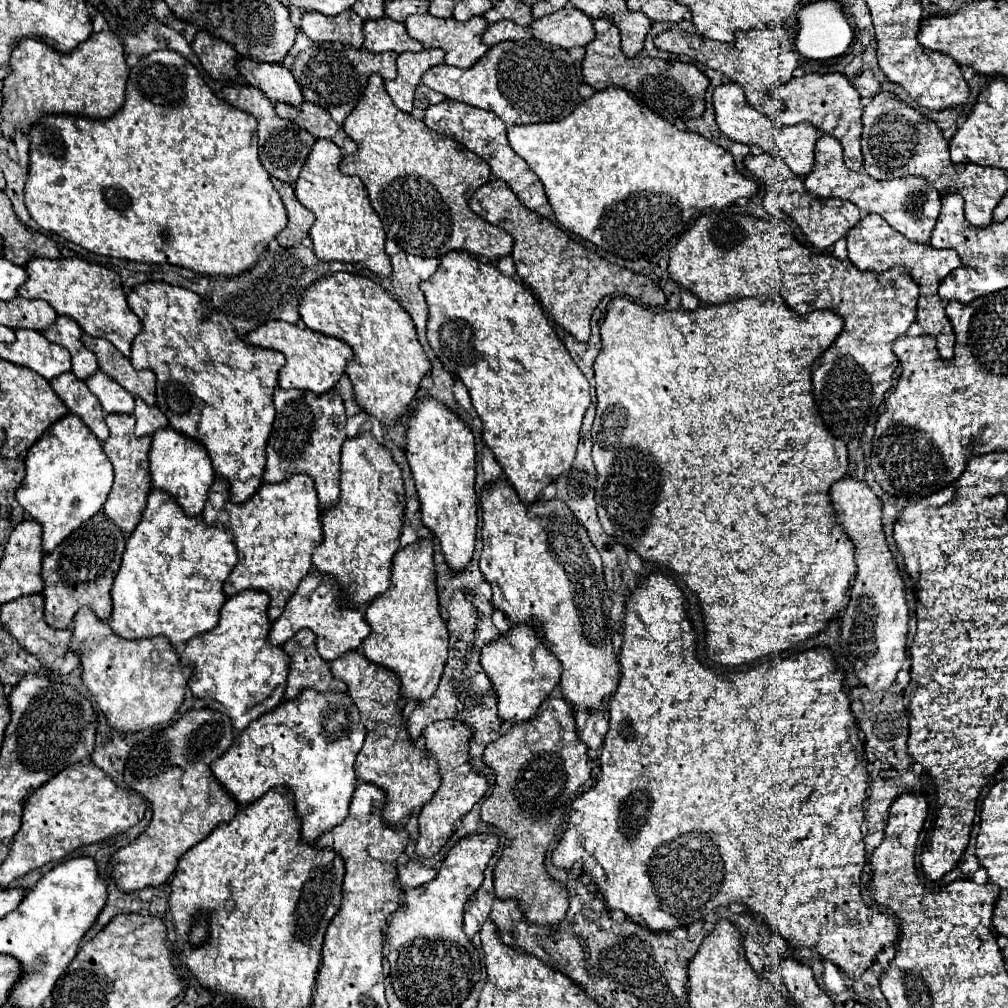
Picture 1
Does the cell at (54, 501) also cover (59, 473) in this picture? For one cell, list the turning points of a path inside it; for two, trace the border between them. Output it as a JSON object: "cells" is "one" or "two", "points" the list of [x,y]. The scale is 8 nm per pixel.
{"cells":"one","points":[[53,499]]}

